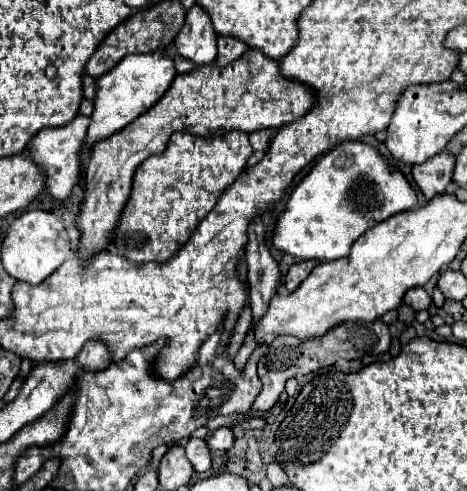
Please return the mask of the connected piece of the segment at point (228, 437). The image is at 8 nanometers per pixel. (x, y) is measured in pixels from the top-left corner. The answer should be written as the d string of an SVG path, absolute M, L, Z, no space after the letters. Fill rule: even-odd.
M218 428L206 436L210 450L228 450L234 444L234 434L230 428Z

